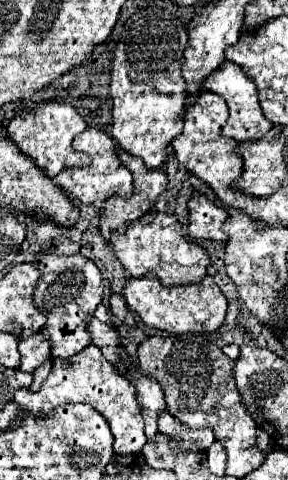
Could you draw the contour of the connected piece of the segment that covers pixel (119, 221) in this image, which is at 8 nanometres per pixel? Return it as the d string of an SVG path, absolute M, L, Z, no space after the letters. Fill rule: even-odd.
M116 146L116 154L122 160L122 164L134 174L134 194L132 198L108 198L106 206L100 214L100 232L108 240L112 228L126 228L128 222L138 220L144 216L158 200L158 196L164 192L168 180L162 168L150 170L144 166L144 162L128 152L124 152L120 146Z

